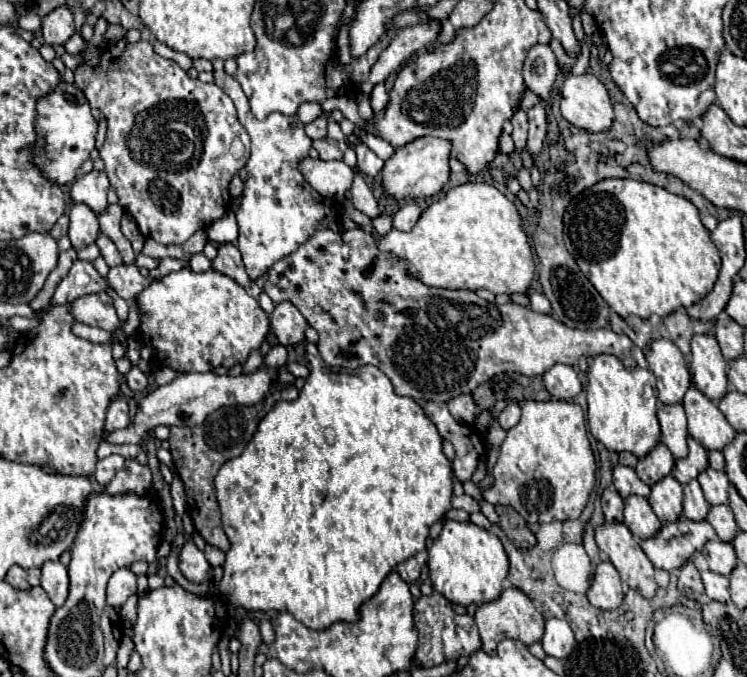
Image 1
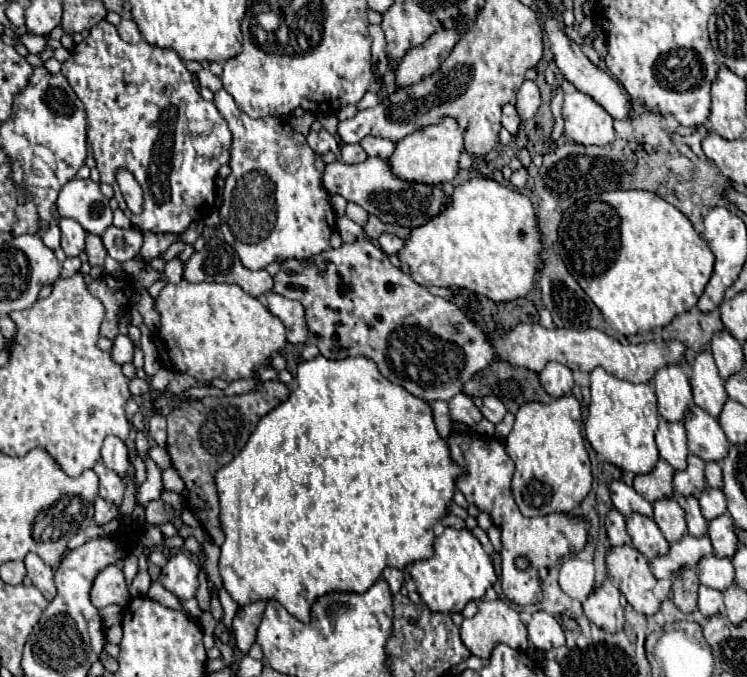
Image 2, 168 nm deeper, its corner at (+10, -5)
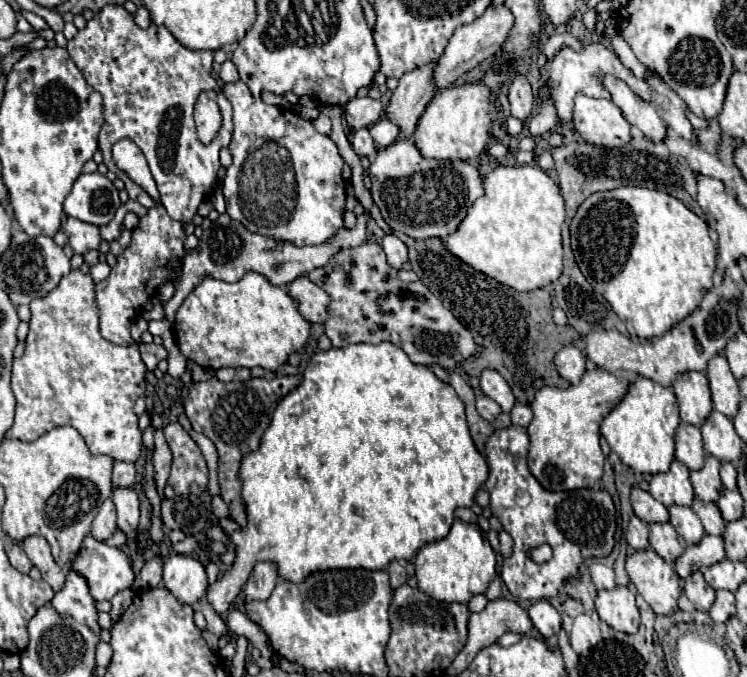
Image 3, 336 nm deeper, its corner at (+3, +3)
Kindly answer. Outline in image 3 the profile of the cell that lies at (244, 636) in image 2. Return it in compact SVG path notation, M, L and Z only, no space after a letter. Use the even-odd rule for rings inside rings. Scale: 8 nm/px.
M257 562L245 584L247 600L267 600L277 584L277 578L279 572L275 562Z

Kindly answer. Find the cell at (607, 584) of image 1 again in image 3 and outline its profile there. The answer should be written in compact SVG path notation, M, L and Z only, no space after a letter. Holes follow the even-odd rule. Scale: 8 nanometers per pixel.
M627 586L615 590L599 590L595 600L599 618L613 630L635 634L639 628L639 610L635 606L635 594Z

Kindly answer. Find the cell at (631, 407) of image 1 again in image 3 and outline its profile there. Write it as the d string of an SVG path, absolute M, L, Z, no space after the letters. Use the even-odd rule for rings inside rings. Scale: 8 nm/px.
M635 378L627 396L601 422L601 434L623 464L639 474L667 472L675 460L675 432L679 426L679 406L671 388L649 378Z

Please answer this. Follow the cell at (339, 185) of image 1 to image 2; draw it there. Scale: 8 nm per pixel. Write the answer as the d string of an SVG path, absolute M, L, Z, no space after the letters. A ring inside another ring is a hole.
M368 158L364 164L344 164L344 162L332 162L326 164L322 172L322 186L328 190L328 194L340 194L348 202L360 204L368 214L378 216L382 222L404 226L404 228L416 228L424 224L424 220L430 220L440 212L446 204L446 198L438 186L430 184L412 184L404 182L396 176L392 176L388 162L380 158Z

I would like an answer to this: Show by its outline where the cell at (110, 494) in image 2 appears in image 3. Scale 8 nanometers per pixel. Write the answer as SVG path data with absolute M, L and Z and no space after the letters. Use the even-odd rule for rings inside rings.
M133 488L113 490L113 502L117 506L117 524L129 540L137 542L137 554L143 554L139 544L139 498Z

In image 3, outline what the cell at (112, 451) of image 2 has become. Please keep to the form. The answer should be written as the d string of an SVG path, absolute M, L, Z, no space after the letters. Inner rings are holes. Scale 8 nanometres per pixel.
M117 460L113 468L113 488L133 488L133 484L135 484L135 466Z

